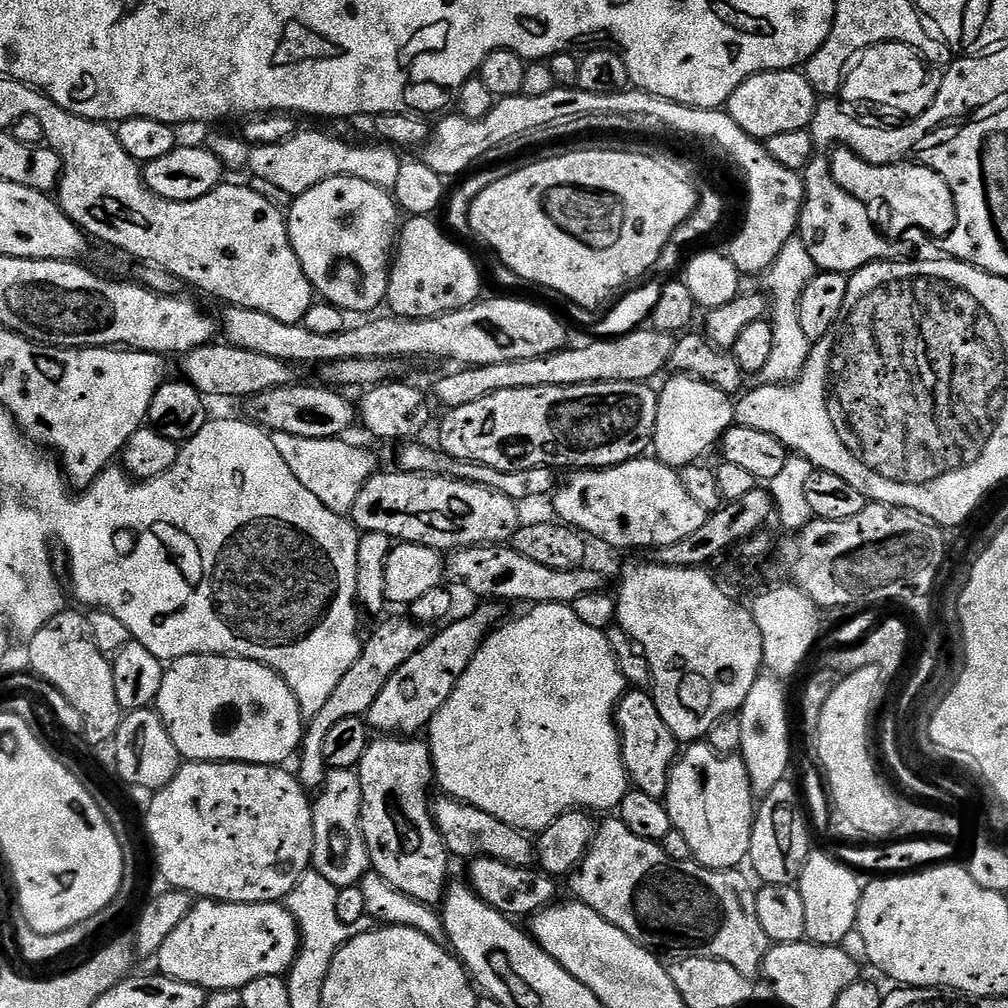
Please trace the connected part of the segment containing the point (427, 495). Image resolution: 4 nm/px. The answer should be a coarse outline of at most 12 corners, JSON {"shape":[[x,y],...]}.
{"shape":[[377,471],[361,533],[437,550],[503,545],[517,501],[468,480]]}

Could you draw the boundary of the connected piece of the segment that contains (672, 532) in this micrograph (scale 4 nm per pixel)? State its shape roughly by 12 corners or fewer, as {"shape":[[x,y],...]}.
{"shape":[[655,458],[576,470],[551,497],[612,548],[690,538],[710,515]]}

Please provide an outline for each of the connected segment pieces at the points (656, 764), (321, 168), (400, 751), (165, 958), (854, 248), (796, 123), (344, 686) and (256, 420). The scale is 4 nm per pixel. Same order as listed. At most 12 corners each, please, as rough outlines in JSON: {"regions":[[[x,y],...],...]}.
{"regions":[[[644,690],[616,705],[631,787],[668,795],[676,735]],[[328,132],[255,145],[247,171],[288,198],[339,176],[392,190],[402,156]],[[380,734],[358,765],[371,871],[439,905],[450,853],[432,749]],[[200,898],[159,975],[210,993],[284,976],[299,926],[283,903]],[[804,169],[798,238],[820,272],[884,260],[887,221],[862,186],[836,188]],[[800,70],[760,72],[726,111],[767,142],[811,125],[818,97]],[[411,615],[381,619],[307,721],[298,779],[320,790],[326,734],[367,717],[402,662],[428,644]],[[293,382],[247,397],[269,433],[340,438],[358,412],[335,387]]]}

